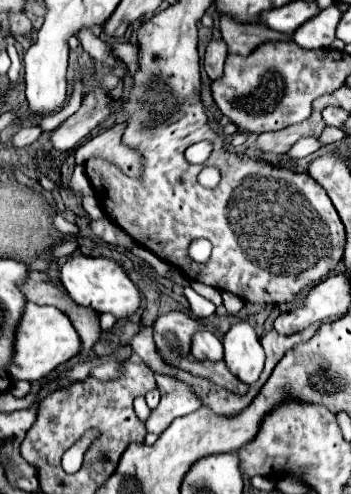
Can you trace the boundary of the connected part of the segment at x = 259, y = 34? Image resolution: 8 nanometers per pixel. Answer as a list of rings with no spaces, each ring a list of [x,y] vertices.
[[[221,17],[221,33],[229,53],[241,57],[249,55],[249,51],[257,49],[265,41],[291,41],[291,35],[277,35],[277,31],[269,31],[265,25],[235,23],[231,17]]]

